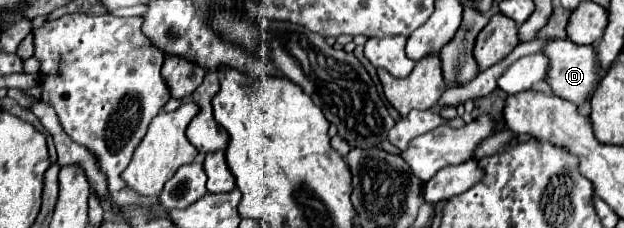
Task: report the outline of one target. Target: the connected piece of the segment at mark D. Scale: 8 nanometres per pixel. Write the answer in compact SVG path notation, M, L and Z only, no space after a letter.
M549 40L541 48L541 52L549 60L545 82L549 84L551 92L563 100L569 100L577 106L583 106L589 102L593 90L597 88L597 68L595 68L595 52L593 46L577 46L571 40Z

